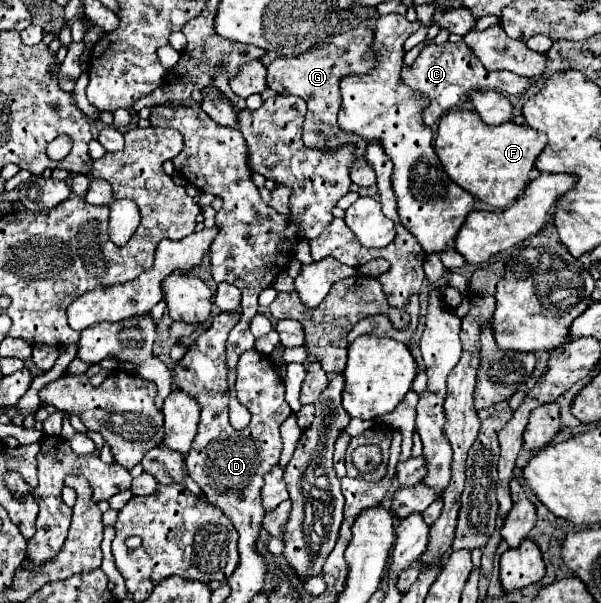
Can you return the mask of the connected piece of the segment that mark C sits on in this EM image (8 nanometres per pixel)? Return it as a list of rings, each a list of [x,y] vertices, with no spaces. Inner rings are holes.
[[[447,41],[443,45],[423,47],[423,51],[415,59],[415,63],[403,67],[401,81],[429,97],[429,105],[421,113],[425,125],[429,125],[429,127],[435,125],[453,107],[463,105],[469,99],[469,91],[497,89],[499,93],[505,93],[505,95],[521,95],[533,85],[531,79],[513,75],[509,71],[485,71],[485,67],[477,59],[477,55],[473,55],[473,51],[469,51],[469,47],[465,47],[465,41],[459,41],[459,43]]]

